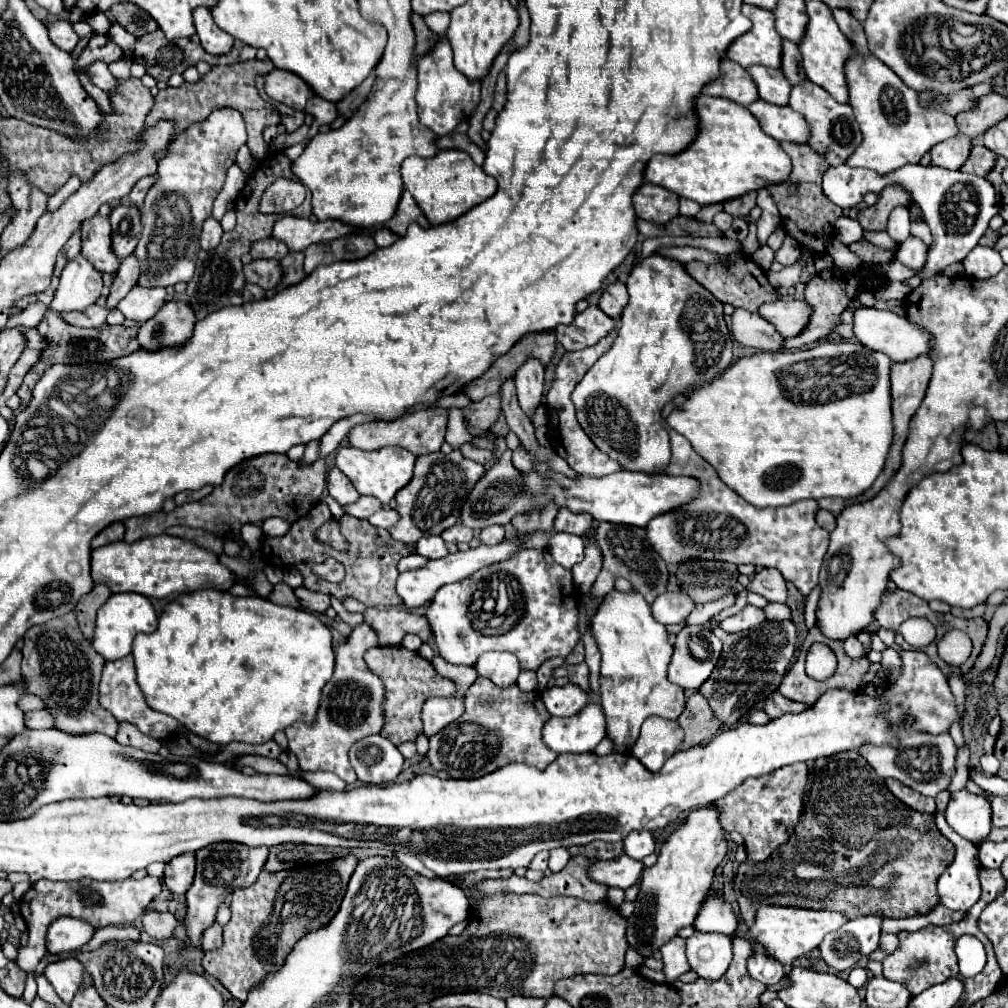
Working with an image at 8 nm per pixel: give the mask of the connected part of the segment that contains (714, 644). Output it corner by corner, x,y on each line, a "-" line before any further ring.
683,627
679,631
677,641
675,641
675,651
673,651
673,657
669,663
669,681
675,685
681,685
683,689
699,689
707,681
709,673
713,671
713,667
719,659
719,653
721,653
721,641
713,633
709,633
707,635
707,641
711,645
709,659
705,659
705,661
695,659
687,645
691,633
697,633
697,629

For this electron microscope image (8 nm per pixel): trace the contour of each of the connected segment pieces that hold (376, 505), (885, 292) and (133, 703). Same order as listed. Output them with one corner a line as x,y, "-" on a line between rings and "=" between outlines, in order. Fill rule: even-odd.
361,497
359,501
355,501
355,503
351,503
351,505
345,505
343,509
345,509
347,515
353,515
353,517
357,517
357,519
369,519
373,513
381,511
383,505
381,505
381,501
377,501
375,497
=
889,283
889,287
883,287
883,289
877,289
877,291
875,291
875,299
877,299
877,301
905,299
905,295
907,295
909,291
911,291
911,289
909,289
905,283
=
127,655
123,659
117,661
107,661
103,667
103,677
101,677
101,697
99,703
103,709
107,709
109,713
115,715
117,721
129,721
133,725
137,725
145,735
149,737
171,737
177,729
181,729
181,723
175,721
169,715
163,715
155,709
151,709
145,703
145,695
141,693
137,679
135,679
135,663
133,663
133,655

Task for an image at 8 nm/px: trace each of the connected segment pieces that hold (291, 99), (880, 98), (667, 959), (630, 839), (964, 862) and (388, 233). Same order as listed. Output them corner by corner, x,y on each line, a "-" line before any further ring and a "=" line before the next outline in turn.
273,69
267,77
265,77
265,93
283,103
289,105
297,111
305,111
305,103
309,97
313,97
313,89
295,73
291,71
281,71
281,69
=
853,47
853,55
845,63
845,77
849,89
849,105
855,111
855,119
861,127
863,141
855,153
845,161
849,167
863,167
881,173
889,173
907,163
919,163
919,159
939,141
957,135
955,119
945,115
939,105
921,105
919,93
909,89
883,61
873,53
863,55
=
673,937
671,941
667,941
661,947
661,955
663,955
663,965
665,965
663,973
665,973
669,983
675,983
683,973
689,971
683,937
=
633,831
623,839
623,851
627,857
643,859
655,851
655,840
649,831
=
936,811
937,827
941,833
955,843
957,855
955,861
943,871
939,877
937,889
939,889
939,903
953,911
967,912
973,903
979,901
979,851
973,843
965,841
963,837
957,837
953,829
945,823
941,812
=
379,227
379,229
373,231
373,239
375,239
377,247
389,247
389,245
393,245
393,243
399,239
399,235
395,235
395,233
393,233
391,229
387,229
387,227

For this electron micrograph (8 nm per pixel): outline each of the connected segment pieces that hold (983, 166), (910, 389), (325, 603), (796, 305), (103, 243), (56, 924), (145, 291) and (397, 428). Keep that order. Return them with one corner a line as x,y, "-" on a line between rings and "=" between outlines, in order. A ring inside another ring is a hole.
977,143
977,145
973,145
973,149
961,169
965,173
985,177
993,169
993,161
995,161
995,153
989,151
985,145
=
921,355
921,357
915,357
915,359
909,359
905,363
893,363
891,365
891,397
893,397
893,425
895,425
895,437
893,437
893,445
891,445
891,451
889,451
889,457
887,457
887,463
885,463
885,469
881,471
881,475
877,477
877,481
873,483
873,487
869,491
865,491
865,495
857,497
857,499
851,499
847,503
853,503
853,501
865,501
865,499
871,499
877,491
881,491
881,487
887,485
887,481
897,473
897,469
901,467
901,449
907,441
907,435
909,435
909,421
913,417
913,413
917,411
917,407
921,405
923,397
925,397
925,391
927,391
927,385
929,385
929,379
931,379
931,371
933,371
933,361
929,355
=
297,587
295,595
297,595
301,607
309,609
313,613
325,613
325,609
331,605
329,595
311,595
311,591
307,591
305,587
=
771,301
757,309
761,317
765,317
771,325
775,325
781,337
795,337
803,331
809,321
811,305
805,301
=
103,215
85,219
85,259
97,269
113,273
119,269
119,259
111,251
111,225
=
59,917
49,925
47,949
53,955
81,949
93,937
93,933
95,933
95,929
81,919
=
135,285
127,297
117,305
117,309
127,317
135,321
147,321
151,319
161,305
165,303
165,287
143,287
=
431,407
425,411
415,411
407,417
401,417
397,421
373,421
373,423
361,423
357,427
353,427
349,431
349,443
353,447
365,449
365,451
375,451
381,449
385,445
397,445
403,447
407,451
411,451
413,455
423,455
423,453
431,453
431,451
439,451
441,443
445,441
445,431
447,431
447,409
439,409
439,407

